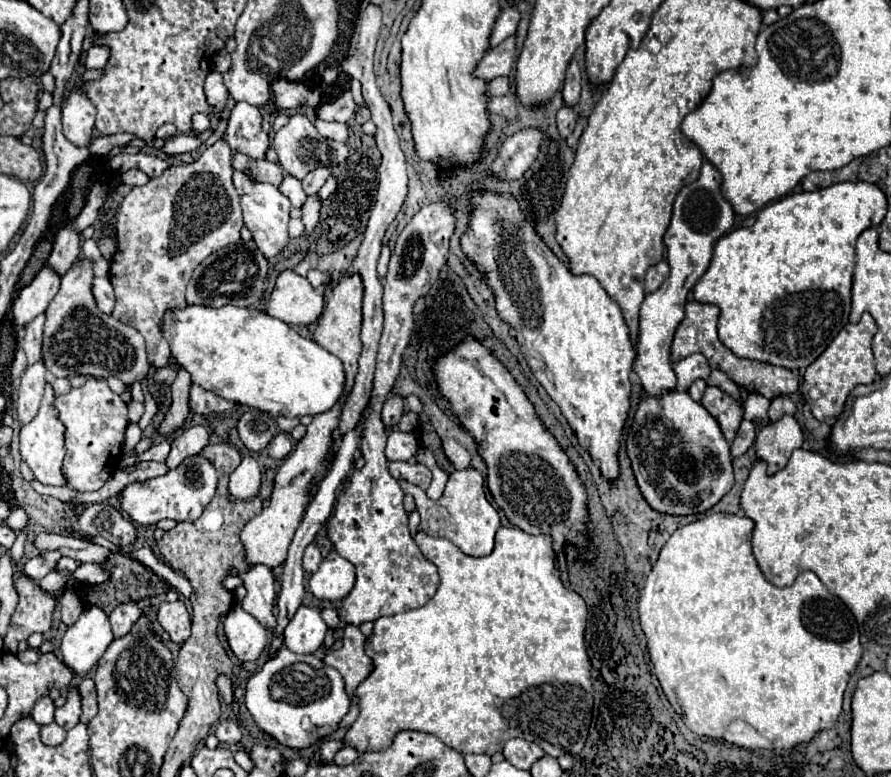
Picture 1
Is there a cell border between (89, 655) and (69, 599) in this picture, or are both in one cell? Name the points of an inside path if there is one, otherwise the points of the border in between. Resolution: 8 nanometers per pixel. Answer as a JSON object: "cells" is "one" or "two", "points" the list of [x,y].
{"cells":"two","points":[[68,626],[73,625],[73,623],[75,623],[75,621],[79,619],[86,605]]}

